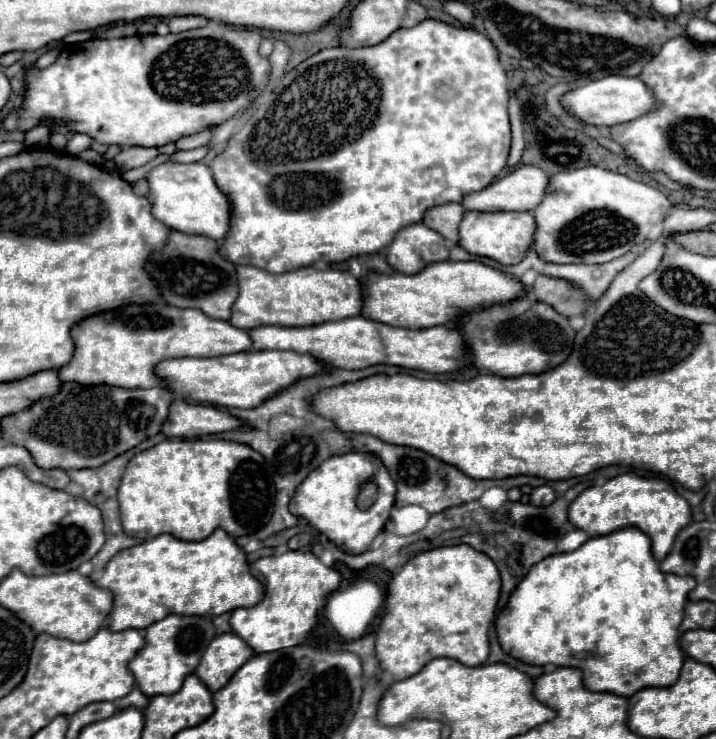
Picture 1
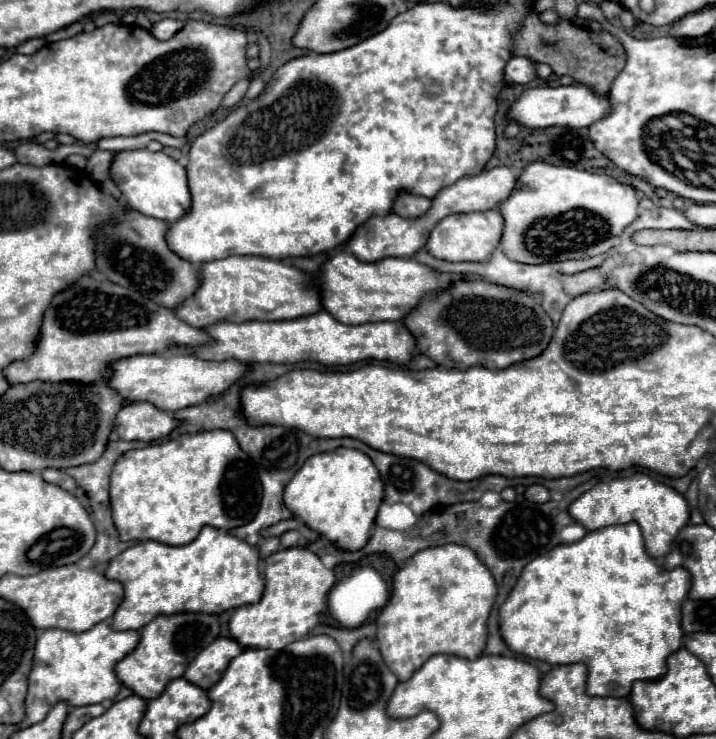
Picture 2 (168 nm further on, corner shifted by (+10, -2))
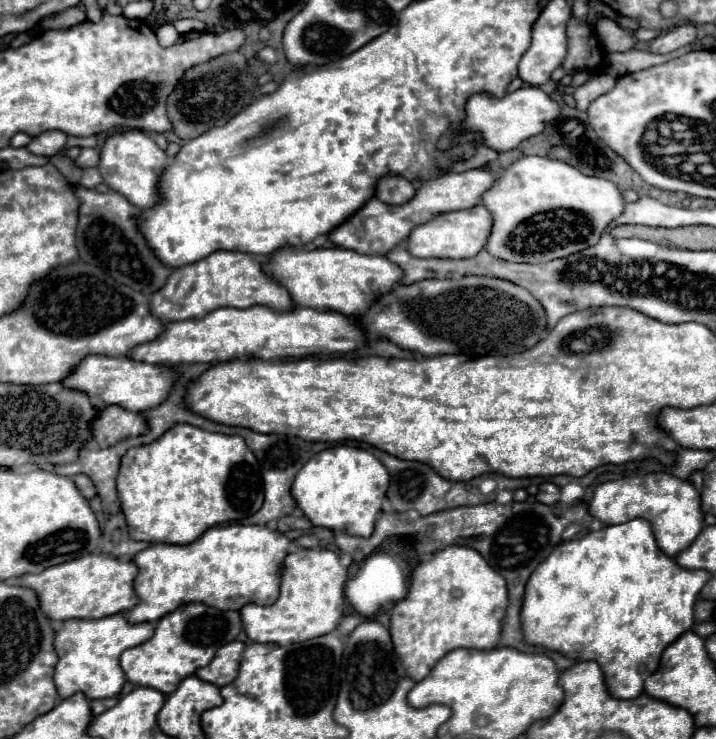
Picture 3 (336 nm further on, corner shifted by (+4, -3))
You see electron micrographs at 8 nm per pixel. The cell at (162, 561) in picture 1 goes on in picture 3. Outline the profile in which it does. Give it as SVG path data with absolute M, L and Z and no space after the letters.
M241 524L213 526L203 536L199 536L199 540L185 546L151 544L149 548L137 552L133 558L133 564L139 568L139 574L135 578L135 594L139 596L139 604L133 610L129 610L127 620L131 624L157 622L175 608L191 602L203 602L219 610L241 610L249 602L269 606L279 596L277 572L283 564L283 556L289 550L287 546L291 546L291 542L287 542L287 538L281 532L271 532L267 526L241 526Z

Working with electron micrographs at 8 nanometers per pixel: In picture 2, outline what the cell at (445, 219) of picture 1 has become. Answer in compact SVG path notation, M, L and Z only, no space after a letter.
M399 191L397 199L393 201L393 211L401 217L413 219L413 217L423 215L429 209L429 205L431 205L431 199L427 199L427 197L417 197L413 193Z

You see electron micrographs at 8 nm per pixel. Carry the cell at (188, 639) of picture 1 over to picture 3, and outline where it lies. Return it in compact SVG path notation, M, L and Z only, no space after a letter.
M187 604L157 622L151 640L129 648L121 654L121 668L129 682L135 686L155 688L163 694L175 692L181 680L195 674L197 668L207 666L217 648L235 640L241 632L239 612L223 612L203 604Z

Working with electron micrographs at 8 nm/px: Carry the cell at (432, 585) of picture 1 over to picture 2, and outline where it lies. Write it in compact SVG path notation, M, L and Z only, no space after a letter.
M457 543L431 547L415 553L393 577L393 593L389 603L381 609L377 617L377 637L375 643L387 663L387 667L405 681L425 663L425 659L447 653L467 659L477 659L487 641L487 619L497 597L497 585L489 569L473 555L473 549Z

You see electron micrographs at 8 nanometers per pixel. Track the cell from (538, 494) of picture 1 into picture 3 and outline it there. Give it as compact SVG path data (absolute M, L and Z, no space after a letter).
M543 482L539 486L537 500L543 502L543 504L555 504L555 502L559 502L559 486L555 486L551 482Z

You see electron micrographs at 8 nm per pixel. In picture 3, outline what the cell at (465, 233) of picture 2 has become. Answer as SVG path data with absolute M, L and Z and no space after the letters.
M475 206L459 212L445 212L443 216L437 216L435 220L415 228L405 246L417 258L453 258L453 260L475 258L485 248L491 228L493 216L485 206Z

